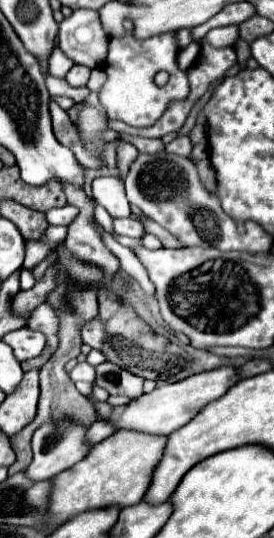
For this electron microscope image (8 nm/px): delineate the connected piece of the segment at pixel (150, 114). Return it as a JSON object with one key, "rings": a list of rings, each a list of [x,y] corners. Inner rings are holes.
{"rings":[[[128,22],[128,34],[124,38],[110,40],[110,52],[104,62],[104,72],[108,74],[106,84],[100,90],[100,104],[108,118],[126,122],[128,126],[148,128],[160,120],[170,100],[182,100],[188,96],[188,78],[176,66],[176,38],[174,34],[160,34],[146,40],[132,38],[132,22]],[[166,70],[170,80],[160,88],[154,82],[156,72]]]}

